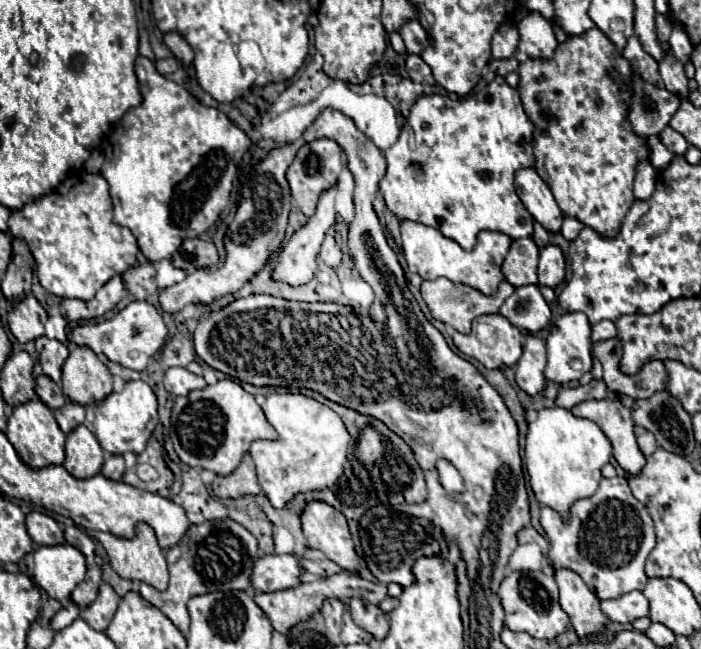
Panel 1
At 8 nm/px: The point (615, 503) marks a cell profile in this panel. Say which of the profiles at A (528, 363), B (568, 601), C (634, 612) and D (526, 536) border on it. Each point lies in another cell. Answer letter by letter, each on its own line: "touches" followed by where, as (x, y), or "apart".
A: apart
B: touches (581, 578)
C: touches (622, 594)
D: touches (549, 544)

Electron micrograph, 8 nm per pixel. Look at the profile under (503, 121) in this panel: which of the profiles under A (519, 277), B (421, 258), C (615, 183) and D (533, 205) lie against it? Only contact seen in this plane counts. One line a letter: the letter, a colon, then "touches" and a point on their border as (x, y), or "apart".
A: touches (522, 237)
B: touches (454, 239)
C: touches (530, 123)
D: touches (518, 194)

